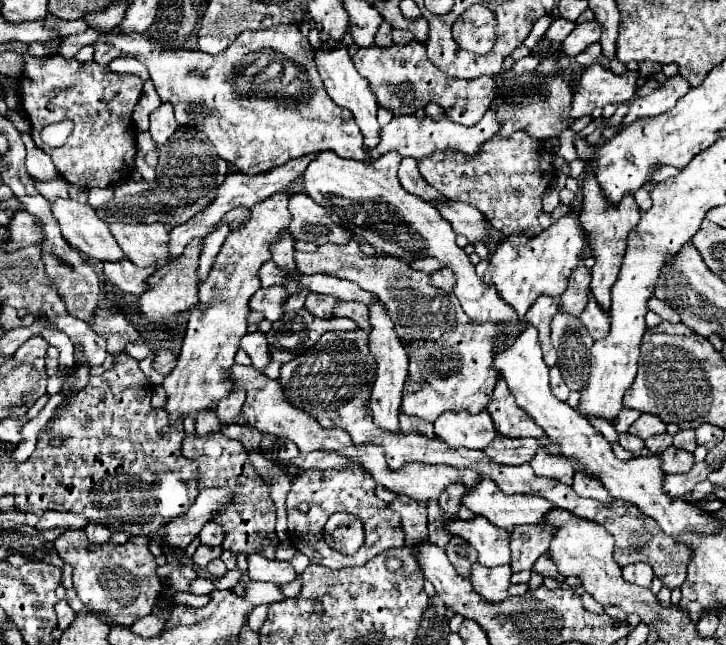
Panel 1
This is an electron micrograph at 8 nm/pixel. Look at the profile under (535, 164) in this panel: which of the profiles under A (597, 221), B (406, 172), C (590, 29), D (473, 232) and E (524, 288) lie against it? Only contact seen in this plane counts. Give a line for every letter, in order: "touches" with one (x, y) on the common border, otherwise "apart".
A: apart
B: touches (427, 181)
C: apart
D: touches (479, 211)
E: touches (525, 231)

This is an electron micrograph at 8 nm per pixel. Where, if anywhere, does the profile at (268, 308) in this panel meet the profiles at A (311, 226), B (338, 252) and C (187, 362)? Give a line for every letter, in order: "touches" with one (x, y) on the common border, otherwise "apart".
A: apart
B: apart
C: touches (250, 297)

